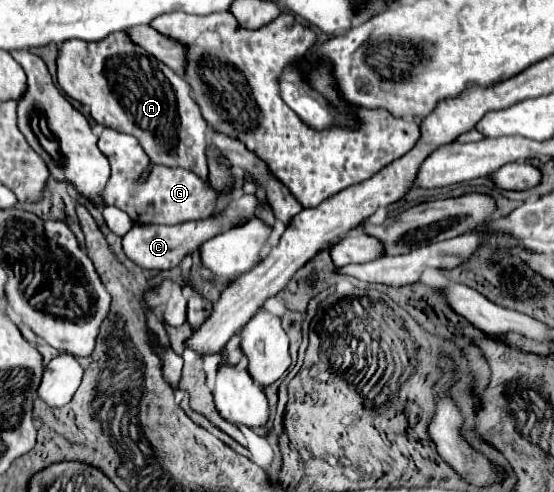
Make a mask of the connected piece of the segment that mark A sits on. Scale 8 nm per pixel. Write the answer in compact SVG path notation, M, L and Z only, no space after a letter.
M111 34L99 42L67 40L59 48L57 80L67 96L89 108L99 126L131 134L139 140L151 164L187 168L207 180L207 124L191 98L185 78L127 42L127 34Z

